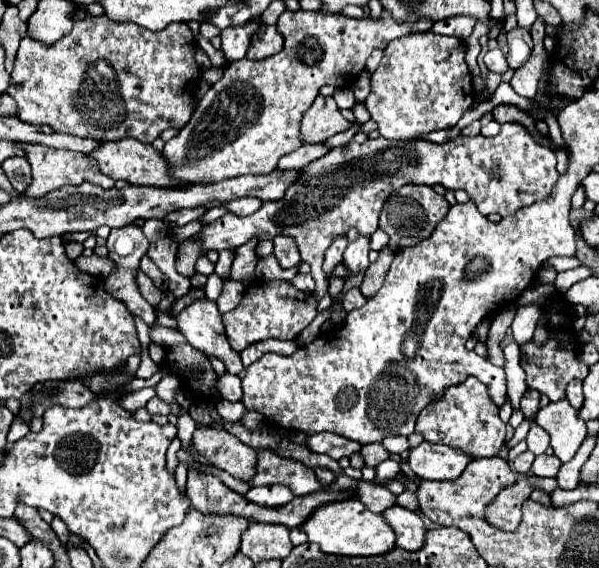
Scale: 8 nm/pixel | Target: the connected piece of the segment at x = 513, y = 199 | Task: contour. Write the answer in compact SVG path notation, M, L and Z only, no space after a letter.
M516 122L502 124L500 132L492 138L456 136L444 144L386 140L380 136L364 144L348 142L346 146L330 150L320 160L302 168L300 180L286 190L282 200L264 202L258 212L244 218L226 212L216 222L202 226L192 240L200 242L200 252L206 254L208 250L236 250L250 238L272 240L274 236L290 236L298 242L302 260L312 266L310 274L316 282L312 296L314 300L322 300L329 287L322 264L332 238L346 234L350 228L358 228L364 236L374 234L378 230L382 204L394 188L404 184L442 184L448 190L466 190L484 216L492 212L510 216L524 206L548 198L556 182L556 154L532 142L532 136Z

